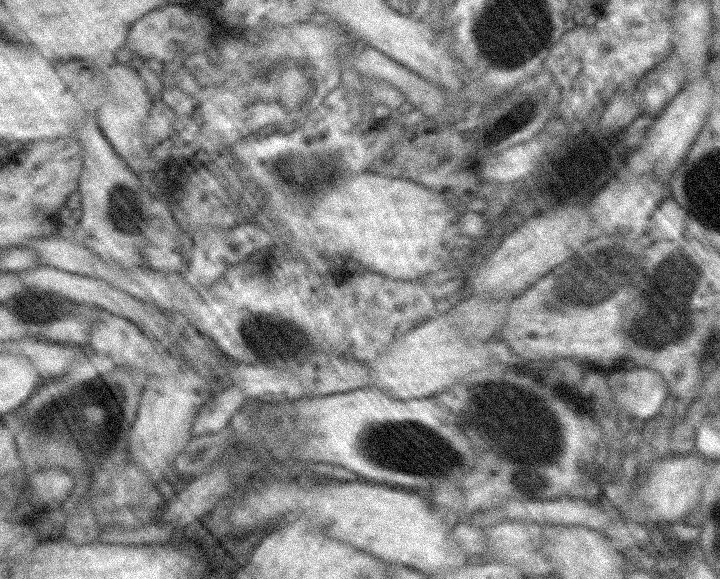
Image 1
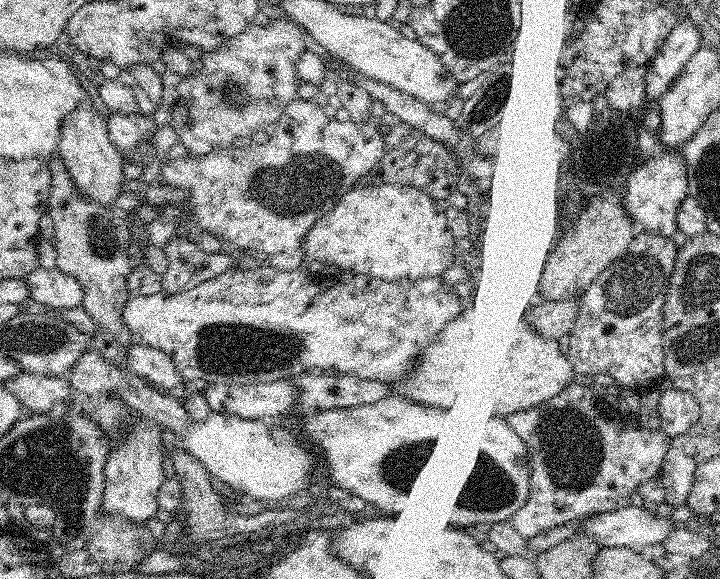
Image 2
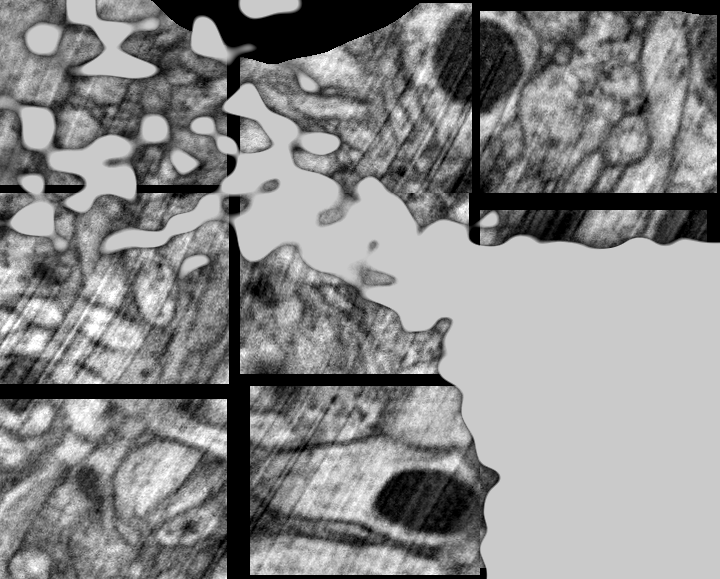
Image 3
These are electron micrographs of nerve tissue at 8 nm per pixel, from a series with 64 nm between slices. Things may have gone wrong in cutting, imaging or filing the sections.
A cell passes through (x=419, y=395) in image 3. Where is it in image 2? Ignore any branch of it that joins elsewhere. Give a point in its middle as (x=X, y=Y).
(x=511, y=371)

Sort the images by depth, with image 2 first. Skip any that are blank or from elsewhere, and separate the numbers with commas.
2, 1, 3

